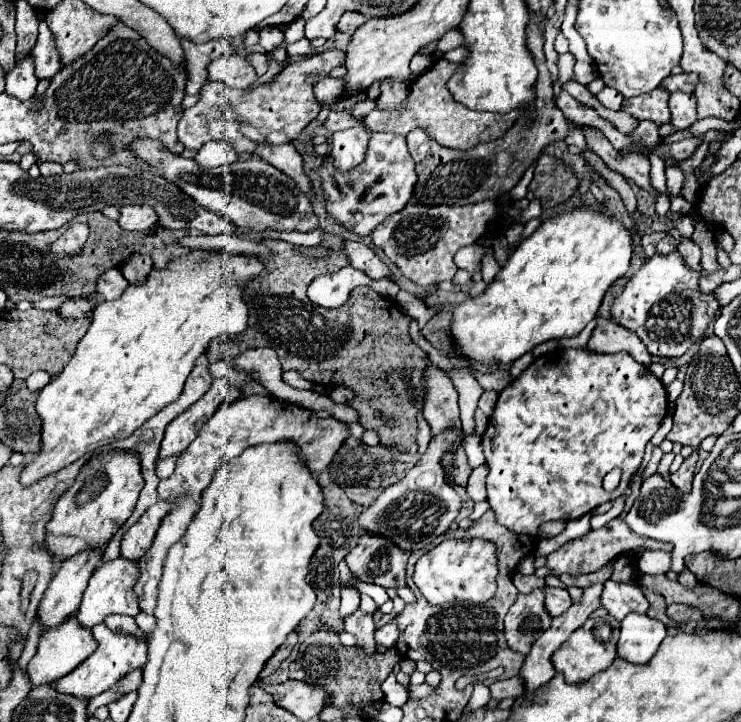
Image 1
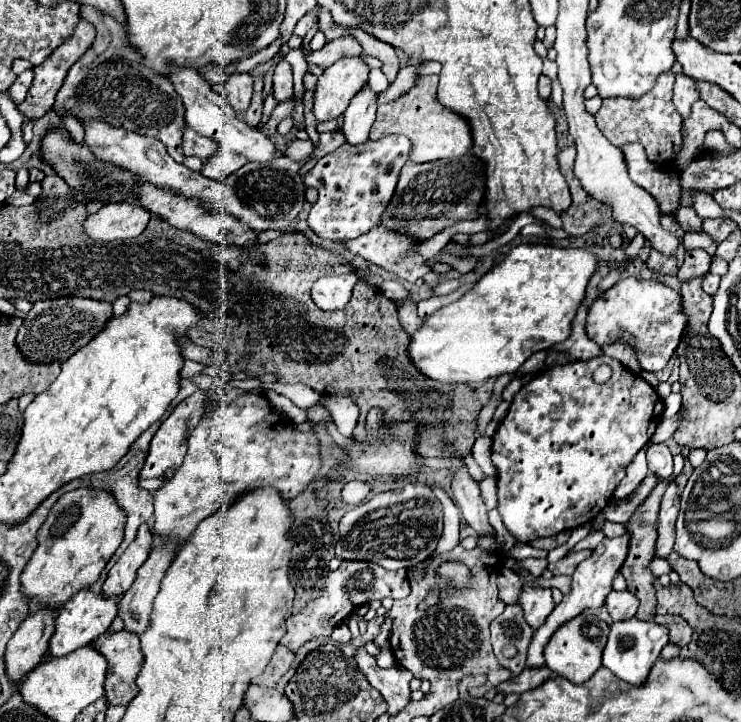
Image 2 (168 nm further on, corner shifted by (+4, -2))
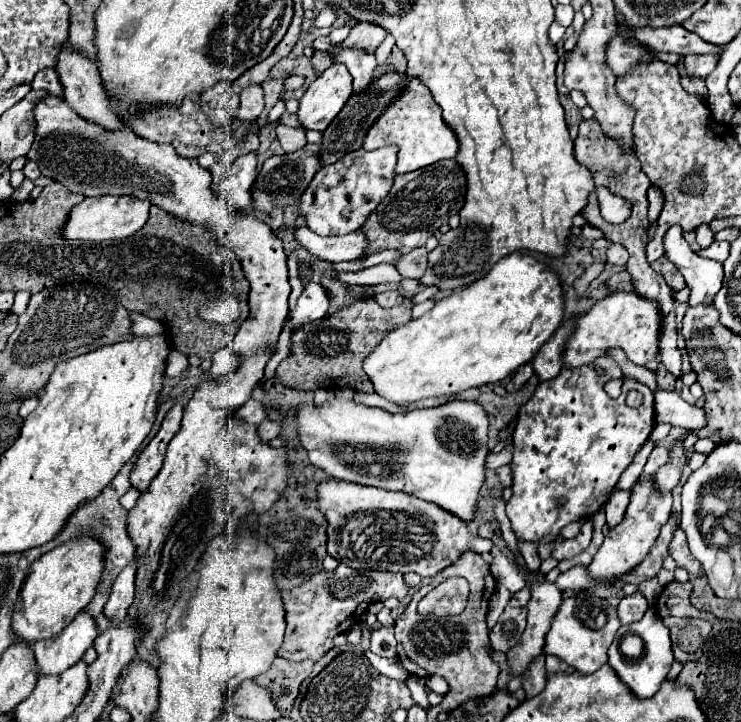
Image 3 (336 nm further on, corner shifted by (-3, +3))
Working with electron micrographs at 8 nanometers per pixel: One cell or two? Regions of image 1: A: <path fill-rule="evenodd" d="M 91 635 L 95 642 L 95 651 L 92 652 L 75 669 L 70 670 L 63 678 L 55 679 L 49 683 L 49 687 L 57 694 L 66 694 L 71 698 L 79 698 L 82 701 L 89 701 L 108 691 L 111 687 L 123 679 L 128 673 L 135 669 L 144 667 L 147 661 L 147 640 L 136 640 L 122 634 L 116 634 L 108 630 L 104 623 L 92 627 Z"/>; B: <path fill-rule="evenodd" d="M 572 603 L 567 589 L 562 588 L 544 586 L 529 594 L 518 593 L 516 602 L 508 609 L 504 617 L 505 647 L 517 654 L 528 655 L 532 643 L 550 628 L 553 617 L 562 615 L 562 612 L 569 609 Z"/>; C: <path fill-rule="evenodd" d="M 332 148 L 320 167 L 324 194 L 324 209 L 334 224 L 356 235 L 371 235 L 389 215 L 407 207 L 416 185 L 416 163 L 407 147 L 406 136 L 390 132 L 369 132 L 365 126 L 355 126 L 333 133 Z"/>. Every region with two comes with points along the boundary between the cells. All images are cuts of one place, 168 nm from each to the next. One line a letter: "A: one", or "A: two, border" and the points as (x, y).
A: one
B: two, border (543, 588), (543, 608), (552, 618)
C: two, border (371, 132), (363, 159), (349, 170), (342, 171), (336, 167), (331, 153)

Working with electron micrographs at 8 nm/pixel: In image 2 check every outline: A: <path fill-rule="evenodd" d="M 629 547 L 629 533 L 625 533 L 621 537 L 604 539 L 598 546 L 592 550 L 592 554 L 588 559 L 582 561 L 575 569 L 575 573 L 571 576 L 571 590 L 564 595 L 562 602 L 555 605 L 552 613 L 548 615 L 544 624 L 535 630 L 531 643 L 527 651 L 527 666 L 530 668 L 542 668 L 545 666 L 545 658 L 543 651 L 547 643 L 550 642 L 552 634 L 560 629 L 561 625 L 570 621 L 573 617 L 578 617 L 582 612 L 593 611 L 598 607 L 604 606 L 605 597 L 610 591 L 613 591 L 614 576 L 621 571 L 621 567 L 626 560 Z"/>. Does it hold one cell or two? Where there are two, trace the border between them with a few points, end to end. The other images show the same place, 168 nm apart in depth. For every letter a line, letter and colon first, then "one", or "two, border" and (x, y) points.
A: one

